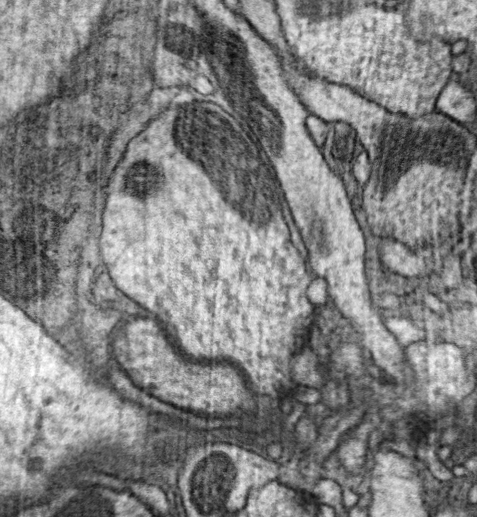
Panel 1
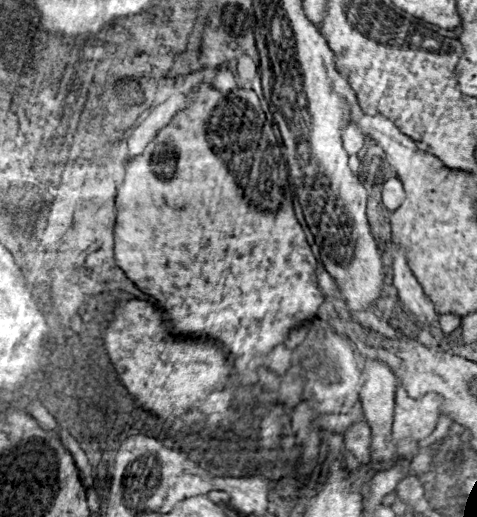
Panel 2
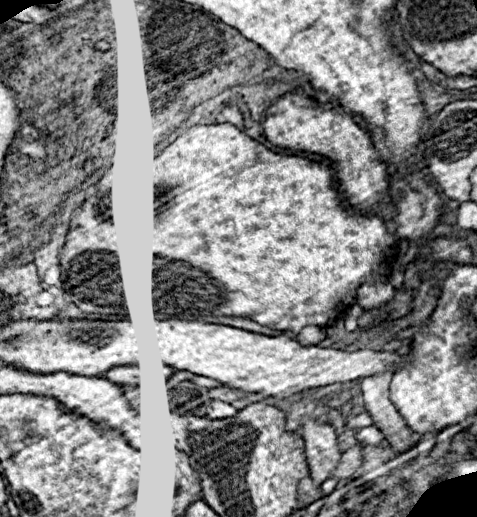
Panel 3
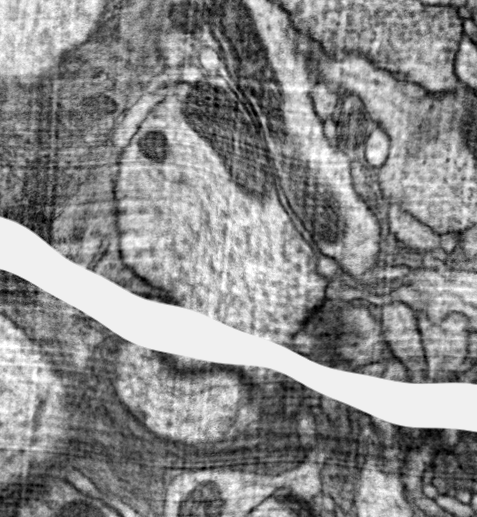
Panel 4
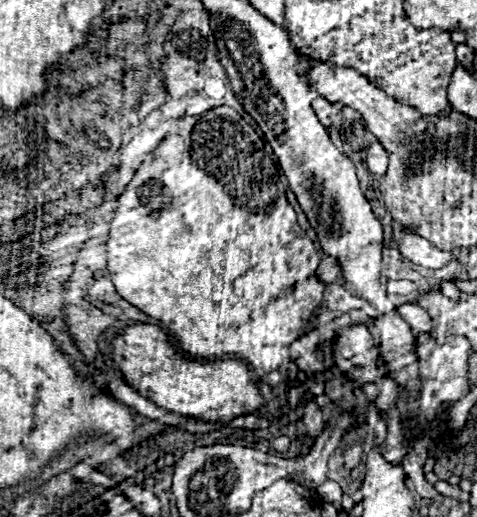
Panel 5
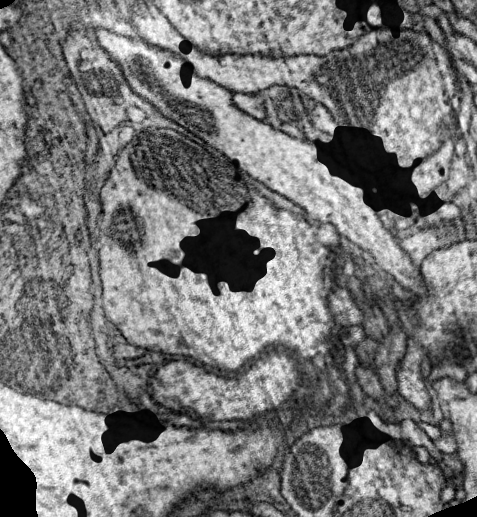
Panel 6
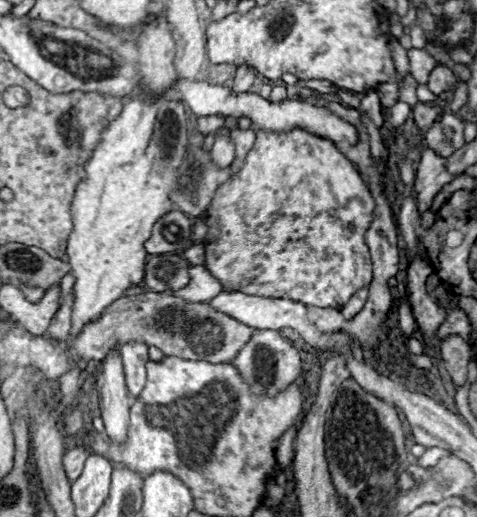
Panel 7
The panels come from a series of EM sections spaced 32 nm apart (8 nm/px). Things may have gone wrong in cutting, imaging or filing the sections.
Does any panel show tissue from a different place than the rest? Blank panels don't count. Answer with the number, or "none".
7

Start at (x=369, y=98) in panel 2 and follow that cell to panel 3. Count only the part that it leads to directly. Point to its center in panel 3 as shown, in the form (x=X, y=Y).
(x=72, y=475)

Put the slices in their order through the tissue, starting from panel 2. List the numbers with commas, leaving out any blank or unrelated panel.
2, 4, 5, 1, 6, 3

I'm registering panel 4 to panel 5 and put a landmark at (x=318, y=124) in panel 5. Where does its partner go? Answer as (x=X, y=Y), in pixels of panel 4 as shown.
(x=313, y=119)

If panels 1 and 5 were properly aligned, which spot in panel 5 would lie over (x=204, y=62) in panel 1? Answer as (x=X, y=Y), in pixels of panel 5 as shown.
(x=218, y=64)

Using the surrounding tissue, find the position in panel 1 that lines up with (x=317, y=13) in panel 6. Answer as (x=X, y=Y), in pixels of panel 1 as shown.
(x=410, y=72)

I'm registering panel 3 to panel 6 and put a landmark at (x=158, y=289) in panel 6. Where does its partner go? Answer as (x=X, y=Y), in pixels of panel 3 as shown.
(x=203, y=185)

